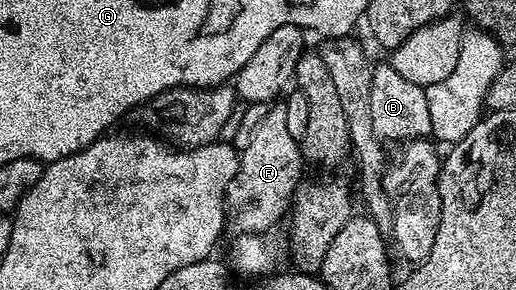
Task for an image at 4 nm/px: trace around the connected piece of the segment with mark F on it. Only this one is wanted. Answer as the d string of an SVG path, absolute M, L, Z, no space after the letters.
M284 102L270 106L268 113L252 129L249 143L238 154L239 169L226 187L226 210L230 228L236 234L266 234L286 216L293 195L302 182L305 162L300 142L288 132Z

